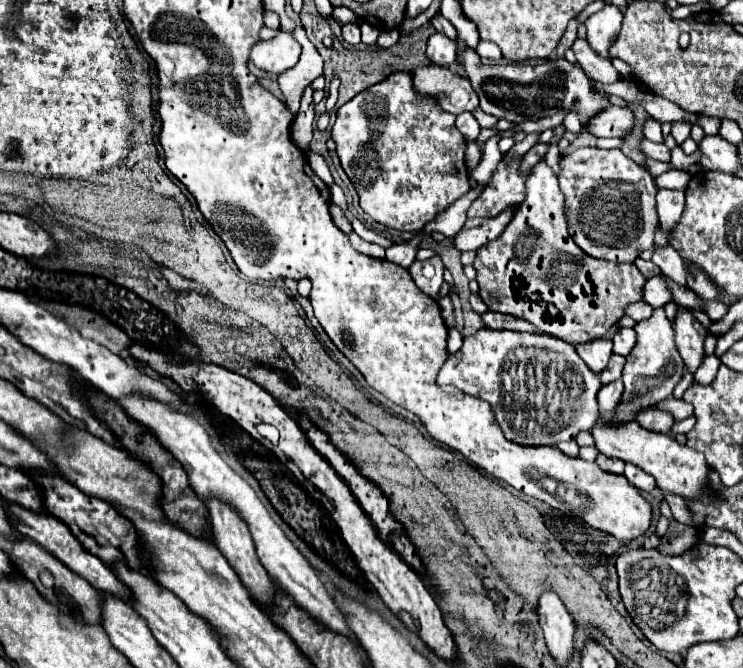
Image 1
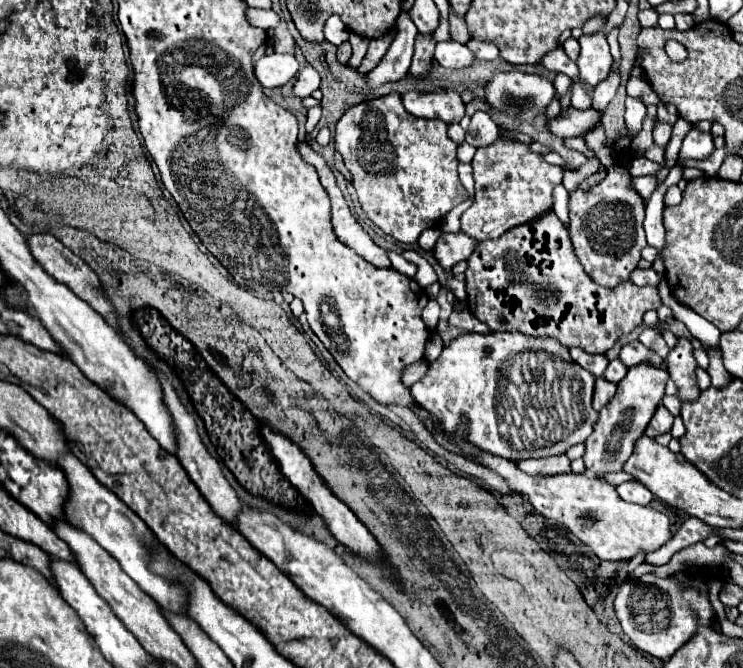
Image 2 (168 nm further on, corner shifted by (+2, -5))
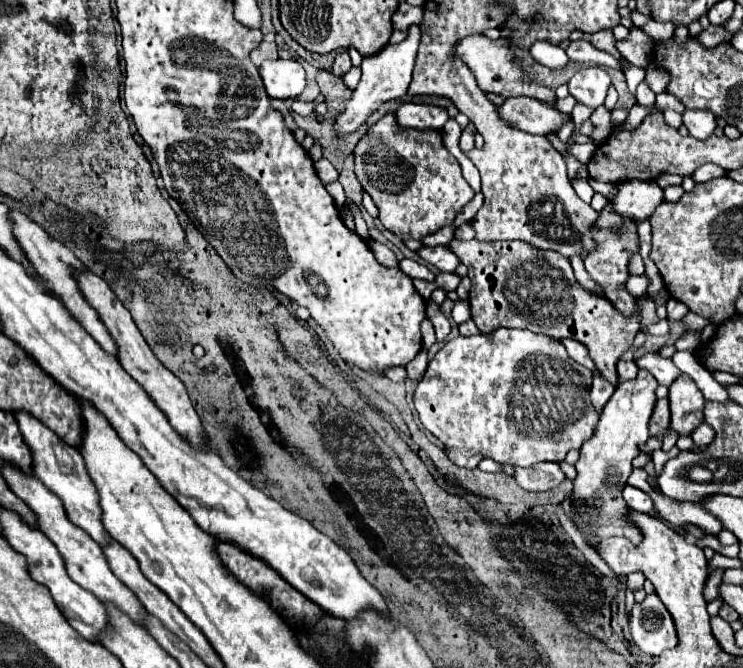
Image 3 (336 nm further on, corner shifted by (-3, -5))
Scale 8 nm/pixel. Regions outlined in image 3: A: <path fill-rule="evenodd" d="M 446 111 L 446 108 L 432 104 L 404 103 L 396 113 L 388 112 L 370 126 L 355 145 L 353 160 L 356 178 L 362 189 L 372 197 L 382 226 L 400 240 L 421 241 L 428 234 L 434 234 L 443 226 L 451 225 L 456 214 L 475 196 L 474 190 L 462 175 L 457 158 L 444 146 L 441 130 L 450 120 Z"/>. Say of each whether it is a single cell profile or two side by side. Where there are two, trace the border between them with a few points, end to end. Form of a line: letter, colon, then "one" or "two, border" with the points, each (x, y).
A: two, border (396, 113), (395, 120), (401, 127), (431, 128), (440, 131)

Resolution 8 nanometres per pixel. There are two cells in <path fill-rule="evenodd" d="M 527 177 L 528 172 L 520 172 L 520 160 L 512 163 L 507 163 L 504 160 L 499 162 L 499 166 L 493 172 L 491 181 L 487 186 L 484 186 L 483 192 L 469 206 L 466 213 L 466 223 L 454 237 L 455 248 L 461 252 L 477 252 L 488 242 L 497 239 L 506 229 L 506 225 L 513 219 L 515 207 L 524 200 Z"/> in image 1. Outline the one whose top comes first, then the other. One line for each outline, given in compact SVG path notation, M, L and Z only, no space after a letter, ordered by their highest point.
M504 160L499 162L499 166L493 172L493 177L487 186L484 186L483 192L475 198L466 213L467 218L494 218L502 214L504 210L509 209L510 206L518 206L524 200L526 194L526 180L528 172L520 172L520 160L516 162L507 163Z
M510 206L494 218L467 218L463 228L454 237L455 248L461 252L477 252L503 233L506 225L513 219L514 212L515 207Z

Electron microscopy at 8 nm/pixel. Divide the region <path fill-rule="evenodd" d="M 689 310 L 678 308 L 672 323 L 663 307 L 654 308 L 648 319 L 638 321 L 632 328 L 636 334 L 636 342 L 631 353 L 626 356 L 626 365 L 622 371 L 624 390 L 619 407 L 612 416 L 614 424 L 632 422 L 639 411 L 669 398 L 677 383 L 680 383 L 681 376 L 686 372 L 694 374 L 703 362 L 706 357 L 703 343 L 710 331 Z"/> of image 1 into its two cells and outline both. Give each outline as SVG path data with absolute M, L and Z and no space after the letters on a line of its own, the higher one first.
M663 307L654 308L648 319L638 321L632 328L636 342L631 353L626 356L626 365L622 371L624 390L619 407L612 416L614 424L632 422L639 411L669 398L677 383L680 383L681 376L686 373L684 361L676 347L675 330L665 314Z
M678 308L672 325L675 330L676 347L684 361L686 372L694 374L706 357L703 343L710 331L697 321L689 310Z

